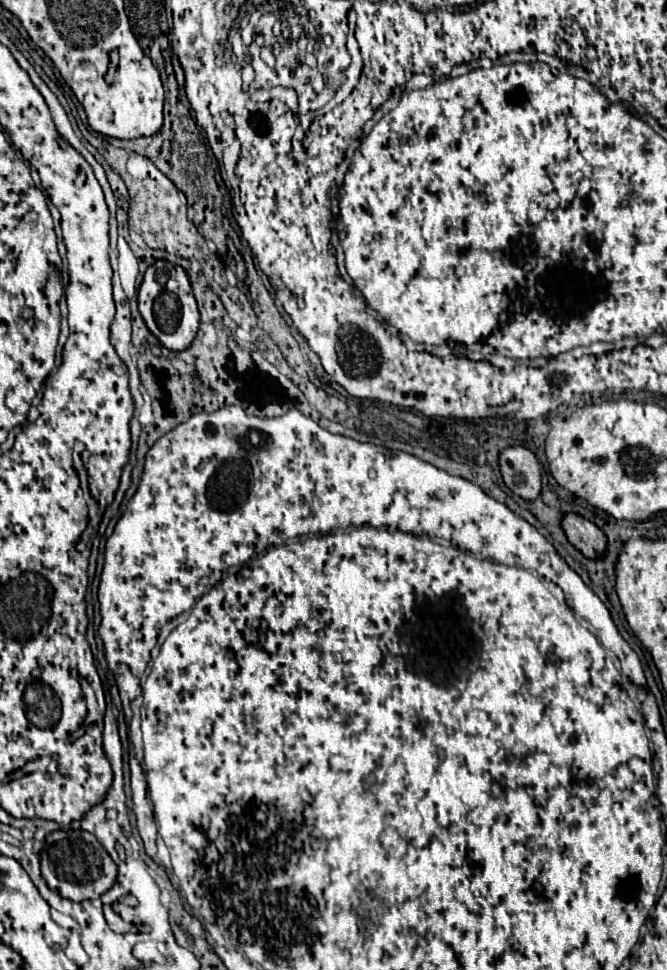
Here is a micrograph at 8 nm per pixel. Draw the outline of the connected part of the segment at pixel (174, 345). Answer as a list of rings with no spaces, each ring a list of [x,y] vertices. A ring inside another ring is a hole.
[[[159,260],[155,266],[147,268],[143,284],[139,288],[139,312],[151,334],[157,336],[159,342],[173,352],[187,350],[199,330],[199,310],[189,278],[181,266],[165,260]]]

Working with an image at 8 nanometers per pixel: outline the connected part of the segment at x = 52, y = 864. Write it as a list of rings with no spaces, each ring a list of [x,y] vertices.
[[[55,830],[45,838],[43,850],[39,852],[41,860],[41,876],[45,878],[47,886],[53,892],[59,892],[63,898],[81,902],[99,898],[103,892],[107,892],[115,878],[117,878],[117,866],[107,854],[107,850],[99,844],[99,840],[85,830]]]

